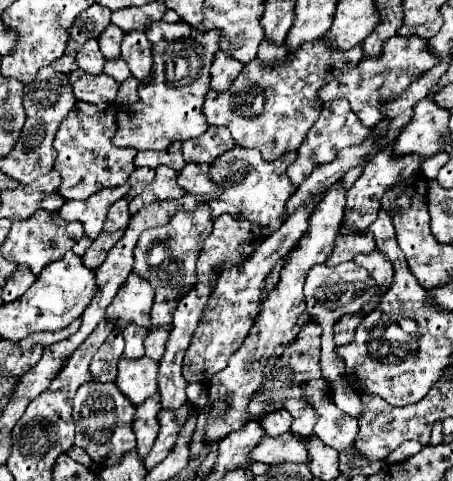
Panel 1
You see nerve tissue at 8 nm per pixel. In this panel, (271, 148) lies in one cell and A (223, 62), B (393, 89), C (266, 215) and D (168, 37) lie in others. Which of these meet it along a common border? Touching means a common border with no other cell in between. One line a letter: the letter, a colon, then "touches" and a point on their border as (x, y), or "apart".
A: touches (230, 84)
B: touches (333, 77)
C: touches (259, 152)
D: touches (202, 108)

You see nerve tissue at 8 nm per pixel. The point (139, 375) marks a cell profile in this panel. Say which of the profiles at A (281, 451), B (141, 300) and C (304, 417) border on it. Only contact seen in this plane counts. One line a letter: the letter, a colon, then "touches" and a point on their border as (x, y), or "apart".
A: apart
B: apart
C: apart

